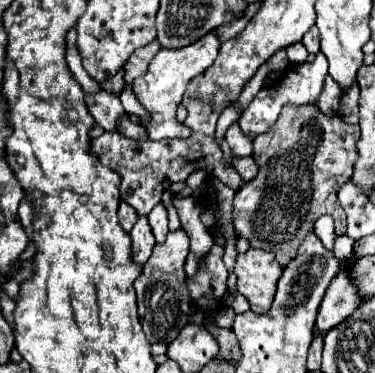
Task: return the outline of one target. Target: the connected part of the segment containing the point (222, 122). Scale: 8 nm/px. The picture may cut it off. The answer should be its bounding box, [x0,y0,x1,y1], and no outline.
[216,102,240,142]

